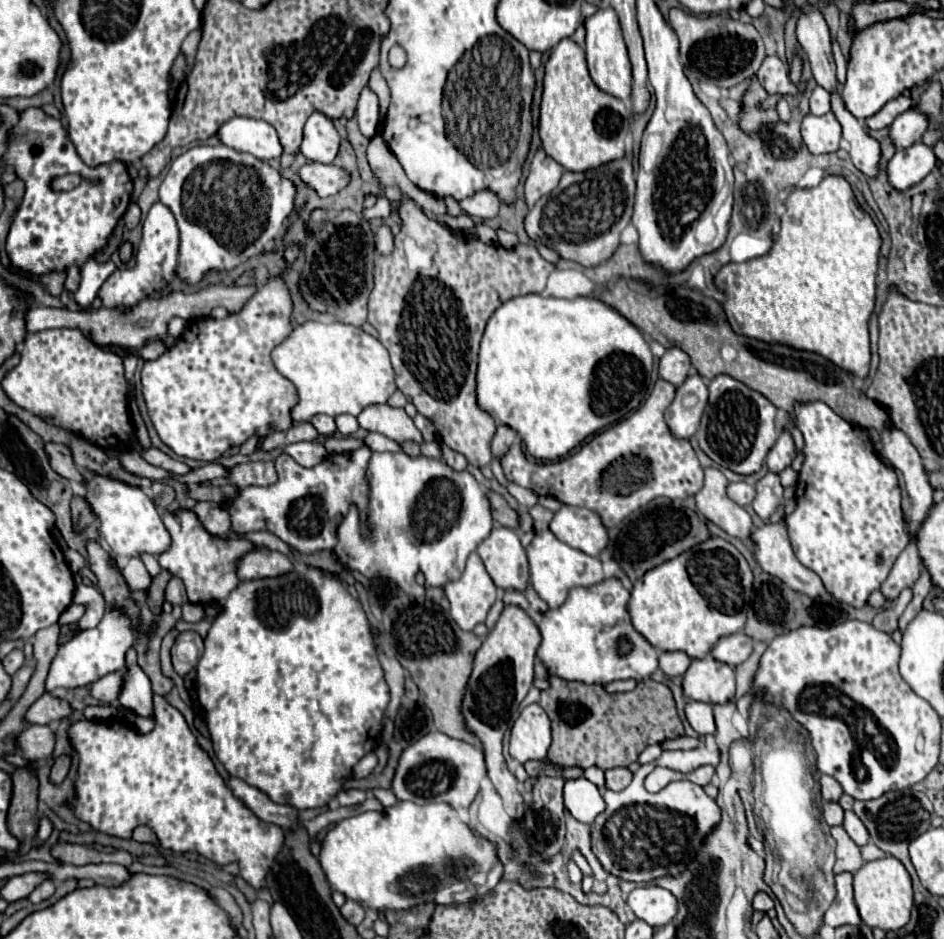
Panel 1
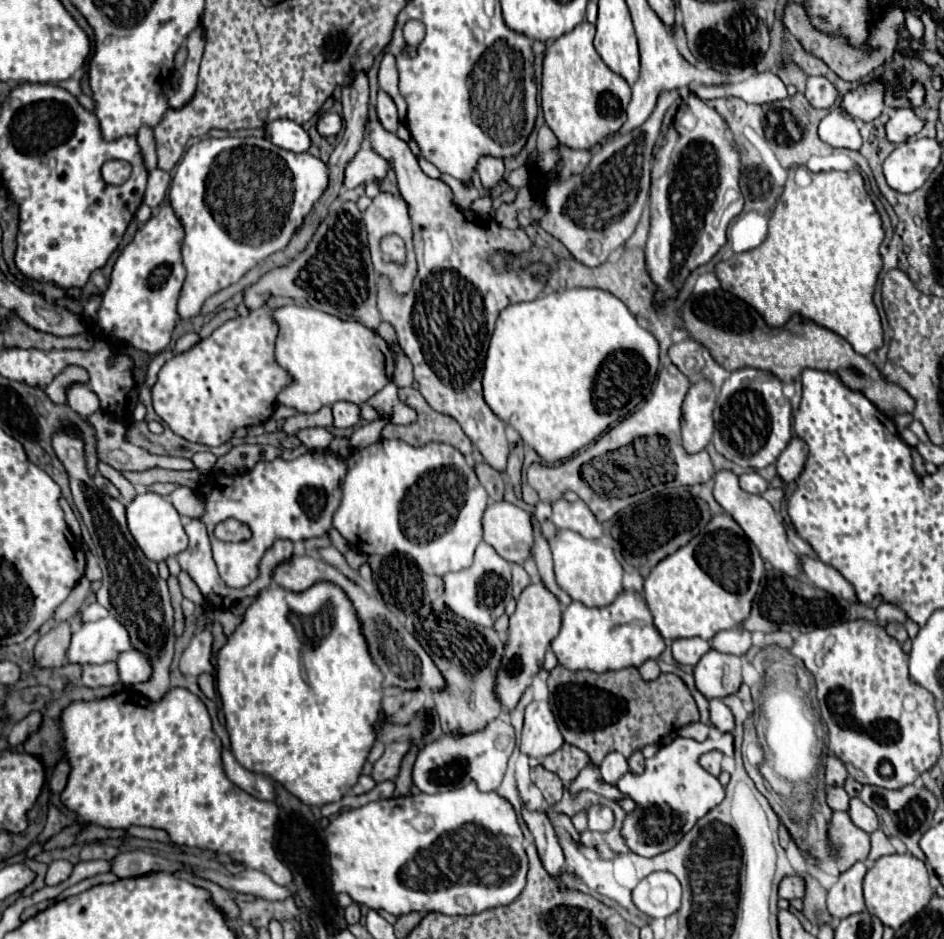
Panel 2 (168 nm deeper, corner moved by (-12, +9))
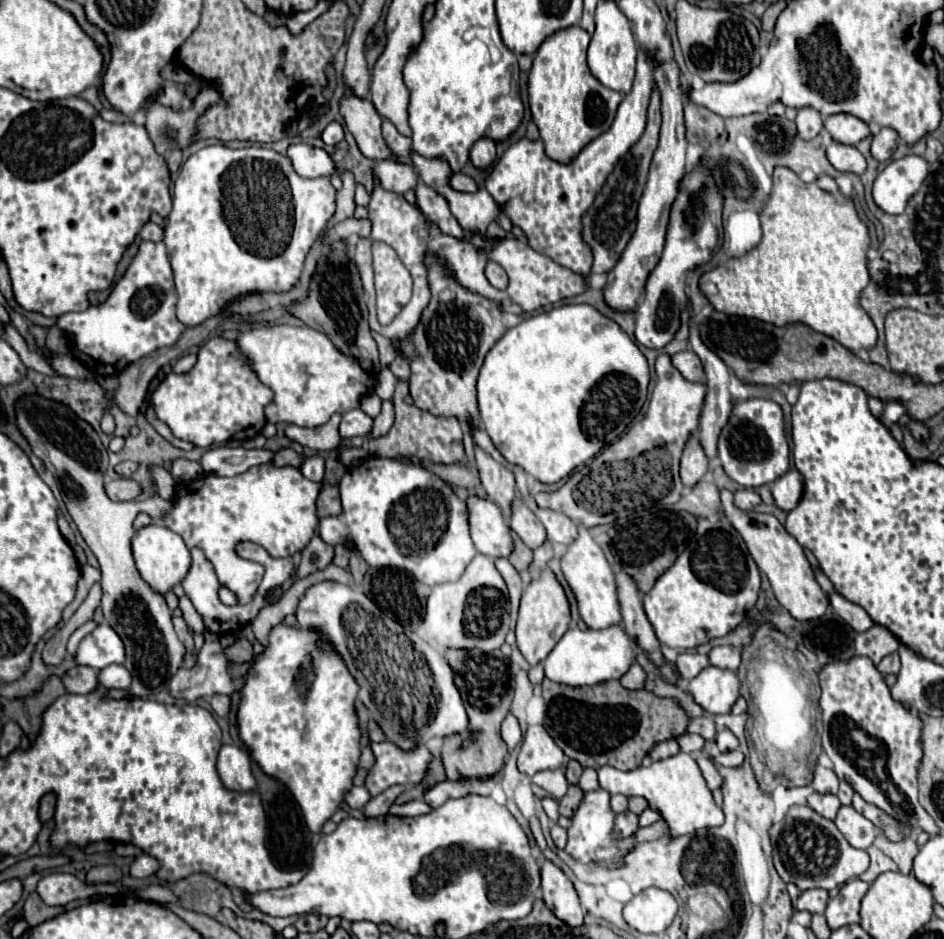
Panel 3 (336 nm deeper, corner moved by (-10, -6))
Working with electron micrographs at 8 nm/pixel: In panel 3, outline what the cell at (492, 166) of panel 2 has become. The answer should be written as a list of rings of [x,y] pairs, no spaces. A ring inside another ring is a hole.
[[[489,137],[477,139],[471,147],[471,161],[479,169],[489,169],[495,161],[495,141]]]

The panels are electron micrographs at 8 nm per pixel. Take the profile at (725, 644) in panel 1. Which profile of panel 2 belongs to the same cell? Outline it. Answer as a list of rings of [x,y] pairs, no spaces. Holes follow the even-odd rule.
[[[731,628],[731,630],[717,632],[713,636],[713,640],[711,640],[711,646],[717,652],[723,652],[723,654],[743,656],[753,646],[753,640],[751,640],[751,632],[749,630],[745,630],[745,628]]]

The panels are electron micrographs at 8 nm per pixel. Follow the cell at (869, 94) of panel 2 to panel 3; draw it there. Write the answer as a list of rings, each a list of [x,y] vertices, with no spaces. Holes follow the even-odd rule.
[[[845,113],[827,117],[823,121],[823,127],[833,141],[843,145],[857,145],[861,139],[869,137],[869,127],[861,119],[853,115],[845,115]]]

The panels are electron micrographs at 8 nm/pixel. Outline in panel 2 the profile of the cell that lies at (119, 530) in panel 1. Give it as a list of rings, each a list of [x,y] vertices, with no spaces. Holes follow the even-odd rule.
[[[157,492],[137,494],[127,504],[127,526],[129,526],[129,532],[135,538],[137,546],[143,550],[143,554],[149,560],[161,562],[167,556],[177,556],[179,552],[183,552],[183,548],[187,548],[187,534],[183,530],[181,516],[177,514],[175,506]]]

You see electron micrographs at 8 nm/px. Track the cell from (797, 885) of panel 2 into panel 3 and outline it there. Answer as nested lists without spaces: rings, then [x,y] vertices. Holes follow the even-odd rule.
[[[809,889],[803,891],[801,897],[793,903],[795,909],[807,909],[811,913],[823,913],[829,901],[829,891],[825,889]]]

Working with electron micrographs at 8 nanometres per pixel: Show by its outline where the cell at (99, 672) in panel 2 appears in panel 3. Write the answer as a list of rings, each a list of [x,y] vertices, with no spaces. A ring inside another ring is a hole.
[[[77,665],[65,673],[63,685],[67,693],[89,693],[97,687],[97,671],[93,671],[91,667]]]

